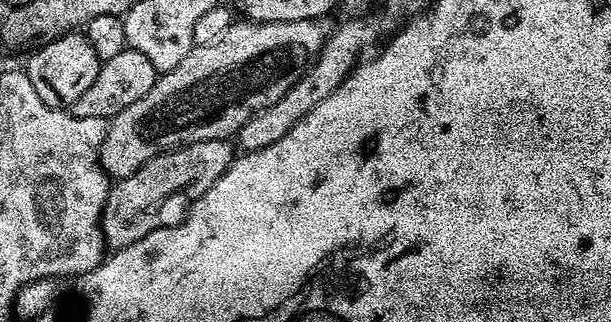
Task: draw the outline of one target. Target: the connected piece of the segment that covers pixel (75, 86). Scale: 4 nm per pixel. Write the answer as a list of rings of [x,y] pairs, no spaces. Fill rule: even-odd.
[[[72,33],[62,35],[59,39],[46,40],[31,53],[25,64],[27,76],[29,81],[33,81],[33,89],[37,89],[37,97],[41,97],[41,101],[45,101],[45,105],[50,107],[69,109],[73,101],[77,101],[77,97],[81,97],[81,93],[85,93],[85,89],[93,85],[93,80],[99,72],[101,61],[83,33]]]

